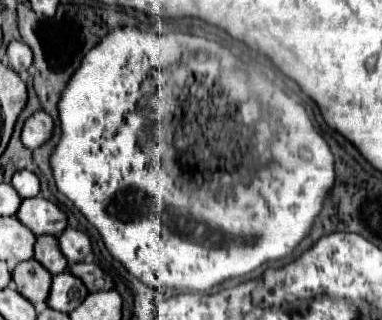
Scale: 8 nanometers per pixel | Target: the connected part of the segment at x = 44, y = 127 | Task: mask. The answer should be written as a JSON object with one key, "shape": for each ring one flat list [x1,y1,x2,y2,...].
{"shape":[[38,109,32,117,28,117,24,121,22,143,28,149,36,149,36,147,40,147,52,135,52,129,54,129,52,117,48,113,44,113,42,109]]}

